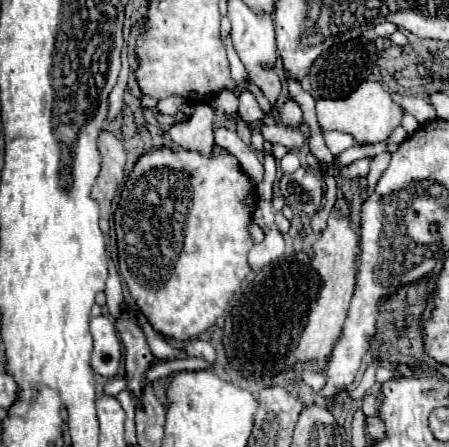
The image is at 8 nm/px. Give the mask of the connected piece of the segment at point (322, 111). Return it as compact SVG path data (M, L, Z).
M363 81L345 99L317 99L317 119L325 131L345 131L357 139L357 143L381 143L401 125L403 109L391 97L391 91L383 83Z

